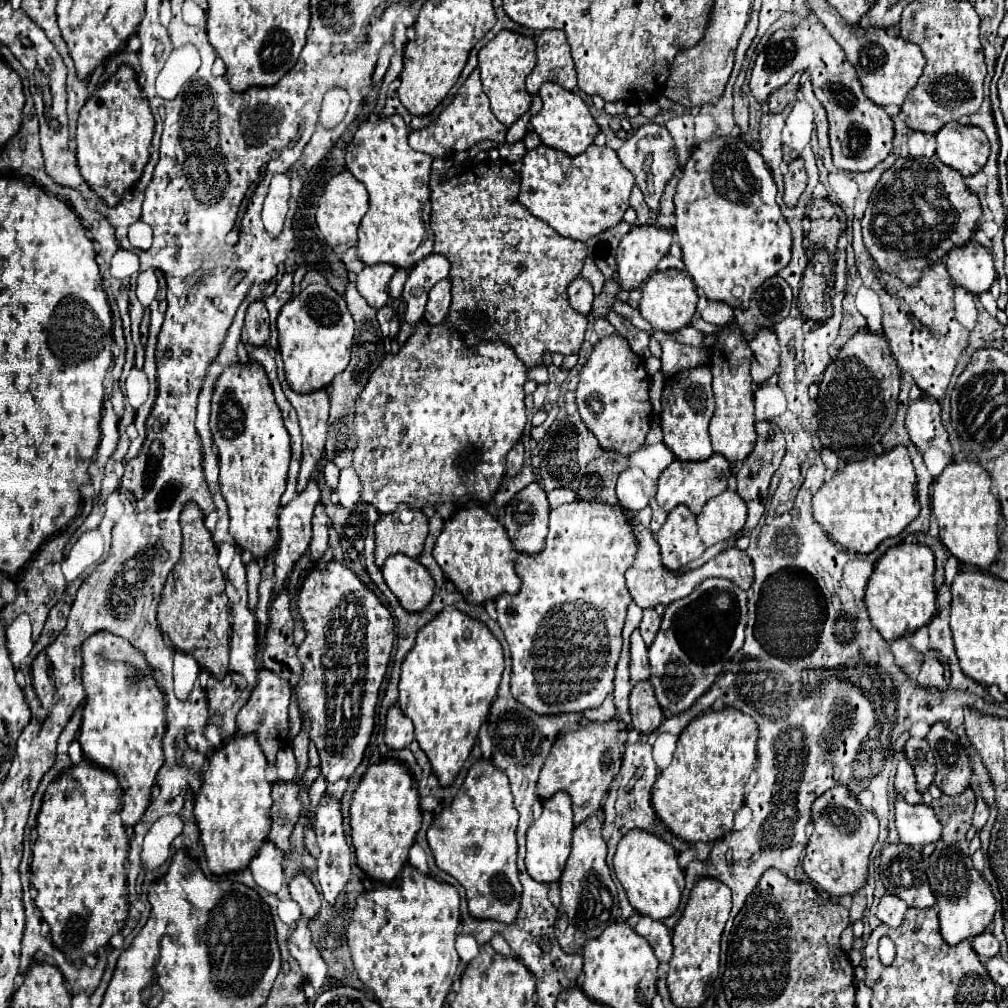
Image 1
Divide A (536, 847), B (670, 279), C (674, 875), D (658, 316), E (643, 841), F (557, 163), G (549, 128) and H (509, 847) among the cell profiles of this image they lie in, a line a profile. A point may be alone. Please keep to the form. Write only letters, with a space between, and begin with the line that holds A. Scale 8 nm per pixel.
A
B D
C E
F
G
H

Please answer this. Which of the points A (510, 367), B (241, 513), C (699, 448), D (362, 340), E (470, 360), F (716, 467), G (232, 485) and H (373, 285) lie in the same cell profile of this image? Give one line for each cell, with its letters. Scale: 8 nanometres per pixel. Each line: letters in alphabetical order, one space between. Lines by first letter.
A E
B G
C
D
F
H

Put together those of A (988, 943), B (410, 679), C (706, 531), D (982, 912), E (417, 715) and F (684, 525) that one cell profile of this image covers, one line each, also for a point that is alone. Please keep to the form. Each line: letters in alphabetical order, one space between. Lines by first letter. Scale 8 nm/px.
A
B E
C
D
F

